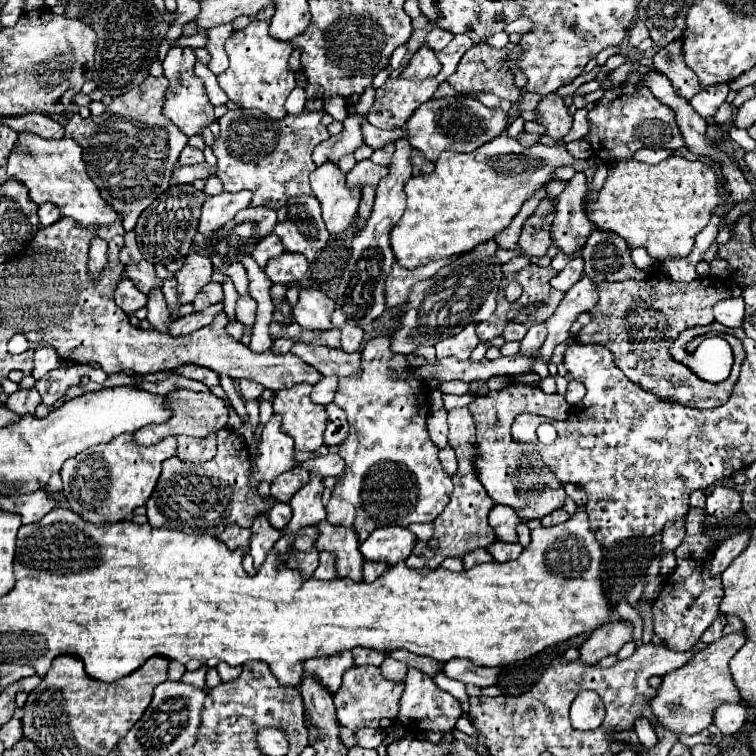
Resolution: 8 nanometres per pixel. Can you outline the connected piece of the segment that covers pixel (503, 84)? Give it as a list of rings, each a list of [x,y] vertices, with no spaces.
[[[476,44],[472,46],[460,60],[456,72],[452,76],[448,76],[448,84],[458,92],[458,94],[478,94],[478,92],[488,92],[488,94],[494,94],[502,100],[508,100],[508,102],[518,102],[520,96],[522,96],[522,90],[514,86],[514,74],[512,70],[506,66],[506,60],[508,58],[508,52],[502,48],[502,50],[494,50],[486,44]]]

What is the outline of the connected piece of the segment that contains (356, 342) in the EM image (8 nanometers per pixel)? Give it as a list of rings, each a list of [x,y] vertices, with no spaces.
[[[344,324],[340,328],[340,332],[342,332],[342,338],[340,338],[340,344],[342,346],[340,348],[344,352],[358,352],[360,350],[360,344],[362,344],[362,336],[364,336],[362,328],[352,326],[352,324]]]

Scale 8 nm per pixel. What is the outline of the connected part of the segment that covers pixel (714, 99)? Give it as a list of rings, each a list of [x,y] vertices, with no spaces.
[[[714,84],[702,90],[702,94],[698,96],[698,104],[692,102],[692,106],[696,108],[696,112],[700,116],[704,116],[706,120],[714,116],[714,112],[720,108],[722,102],[726,102],[726,96],[730,92],[728,84]]]

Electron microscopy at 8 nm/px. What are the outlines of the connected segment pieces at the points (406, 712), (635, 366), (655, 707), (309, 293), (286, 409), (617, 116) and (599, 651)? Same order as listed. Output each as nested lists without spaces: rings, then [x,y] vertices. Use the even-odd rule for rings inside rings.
[[[410,668],[408,674],[406,674],[406,680],[404,680],[404,694],[400,698],[400,710],[398,710],[398,722],[402,726],[408,726],[408,728],[420,728],[420,730],[430,730],[430,732],[450,732],[456,724],[456,720],[460,718],[462,714],[462,708],[460,708],[460,702],[440,690],[432,678],[428,678],[428,674],[416,670],[416,668]]]
[[[652,274],[644,280],[624,280],[624,282],[602,282],[596,286],[598,292],[598,302],[596,306],[590,310],[592,320],[582,326],[582,330],[578,332],[576,340],[580,344],[602,344],[606,346],[612,354],[614,354],[614,362],[616,366],[620,366],[620,370],[638,386],[642,386],[644,390],[652,390],[654,394],[658,394],[660,398],[670,398],[674,402],[692,406],[692,408],[716,408],[722,406],[724,402],[728,402],[734,384],[738,382],[740,376],[740,368],[732,368],[730,376],[724,382],[718,384],[710,384],[700,380],[694,372],[690,372],[690,368],[684,368],[684,364],[676,362],[670,354],[668,348],[674,344],[674,340],[688,328],[694,326],[706,326],[714,322],[712,316],[712,306],[718,300],[730,298],[730,290],[728,286],[718,280],[718,278],[696,278],[694,282],[676,282],[664,274]],[[690,388],[690,398],[684,398],[684,390]]]
[[[744,632],[722,636],[720,640],[708,644],[706,648],[696,650],[684,666],[664,676],[656,696],[650,698],[648,702],[652,714],[658,718],[664,730],[670,730],[676,734],[696,734],[712,722],[712,712],[716,706],[724,702],[740,702],[740,694],[732,684],[728,662],[732,654],[740,650],[744,640],[746,640]]]
[[[300,290],[300,300],[292,308],[294,322],[306,330],[328,330],[332,328],[330,316],[336,310],[334,300],[318,290]]]
[[[296,384],[292,388],[276,392],[274,414],[282,418],[280,430],[290,434],[296,442],[296,450],[312,452],[318,450],[324,440],[326,410],[310,400],[310,384]]]
[[[640,66],[638,82],[614,84],[588,112],[588,134],[584,140],[592,146],[596,158],[604,164],[630,160],[640,148],[682,148],[684,136],[676,124],[676,112],[664,106],[646,86],[644,76],[650,72],[648,66]]]
[[[622,620],[610,622],[606,626],[596,628],[588,640],[580,646],[580,660],[588,666],[598,664],[608,654],[618,654],[618,650],[632,640],[632,624],[624,624]]]

